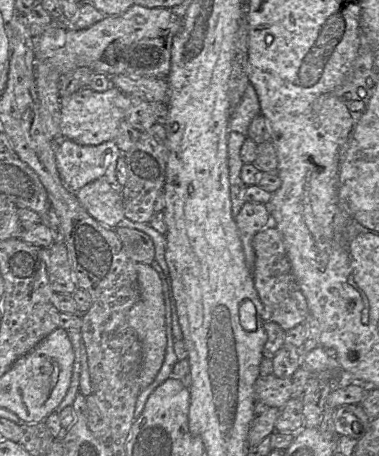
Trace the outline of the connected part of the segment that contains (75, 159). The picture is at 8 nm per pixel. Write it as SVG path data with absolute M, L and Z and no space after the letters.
M62 138L58 144L54 144L54 155L60 177L70 191L77 193L87 184L97 179L105 179L117 192L122 194L124 186L122 187L118 182L116 168L118 159L124 154L114 140L88 146Z

